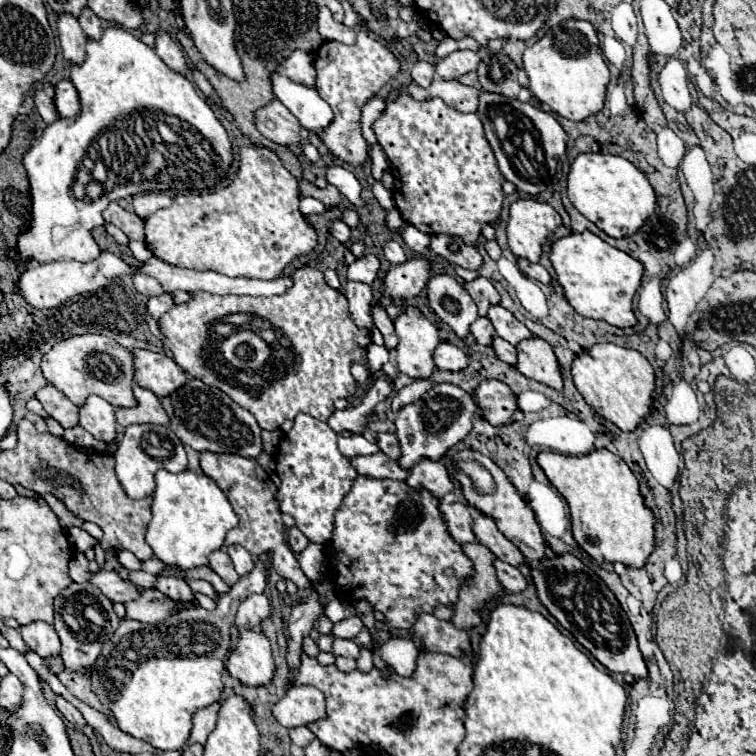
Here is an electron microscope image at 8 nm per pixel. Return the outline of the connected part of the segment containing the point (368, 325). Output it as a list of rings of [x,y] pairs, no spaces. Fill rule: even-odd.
[[[348,281],[344,285],[344,295],[348,299],[348,311],[350,311],[350,317],[356,323],[356,327],[368,329],[372,333],[372,329],[374,329],[374,321],[372,321],[372,313],[370,313],[370,307],[374,301],[372,289],[364,283]]]

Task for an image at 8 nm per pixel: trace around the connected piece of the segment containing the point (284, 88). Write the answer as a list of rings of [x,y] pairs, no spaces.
[[[280,71],[272,73],[272,87],[274,87],[274,95],[288,107],[288,111],[308,131],[320,133],[332,123],[334,113],[330,105],[318,95],[316,89],[304,87],[300,83],[292,83]]]

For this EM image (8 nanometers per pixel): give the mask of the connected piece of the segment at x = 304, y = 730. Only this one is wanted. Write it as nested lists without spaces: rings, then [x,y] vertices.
[[[294,727],[294,729],[290,729],[290,739],[294,745],[306,747],[310,741],[316,739],[316,735],[308,727]]]

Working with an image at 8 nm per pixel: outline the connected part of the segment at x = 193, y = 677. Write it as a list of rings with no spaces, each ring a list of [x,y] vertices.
[[[256,561],[254,571],[242,577],[230,593],[222,595],[214,611],[194,605],[194,611],[176,611],[156,625],[122,619],[112,639],[104,645],[100,659],[90,667],[92,687],[100,701],[114,711],[116,725],[160,751],[184,747],[190,737],[192,715],[216,703],[222,695],[224,661],[230,653],[230,625],[238,605],[250,593],[264,591],[264,587],[266,569]]]

